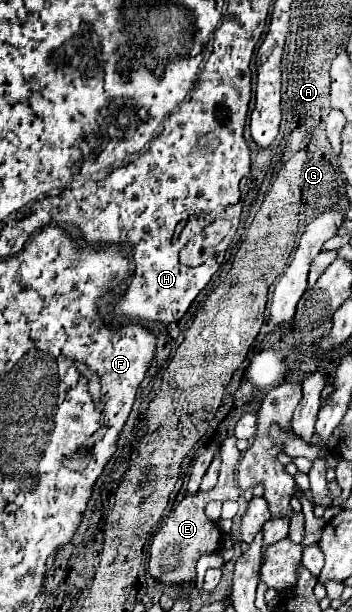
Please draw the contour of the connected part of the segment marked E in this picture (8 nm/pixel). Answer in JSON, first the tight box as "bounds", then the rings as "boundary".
{"bounds":[149,492,221,586],"boundary":[[[197,492],[193,496],[185,496],[169,514],[167,522],[159,528],[159,532],[153,536],[151,542],[151,550],[149,550],[149,574],[170,586],[178,586],[175,584],[175,574],[181,574],[182,582],[193,582],[196,578],[196,567],[199,556],[209,554],[213,550],[219,548],[219,540],[221,540],[221,531],[207,517],[203,508],[205,508],[205,500],[207,492]]]}

